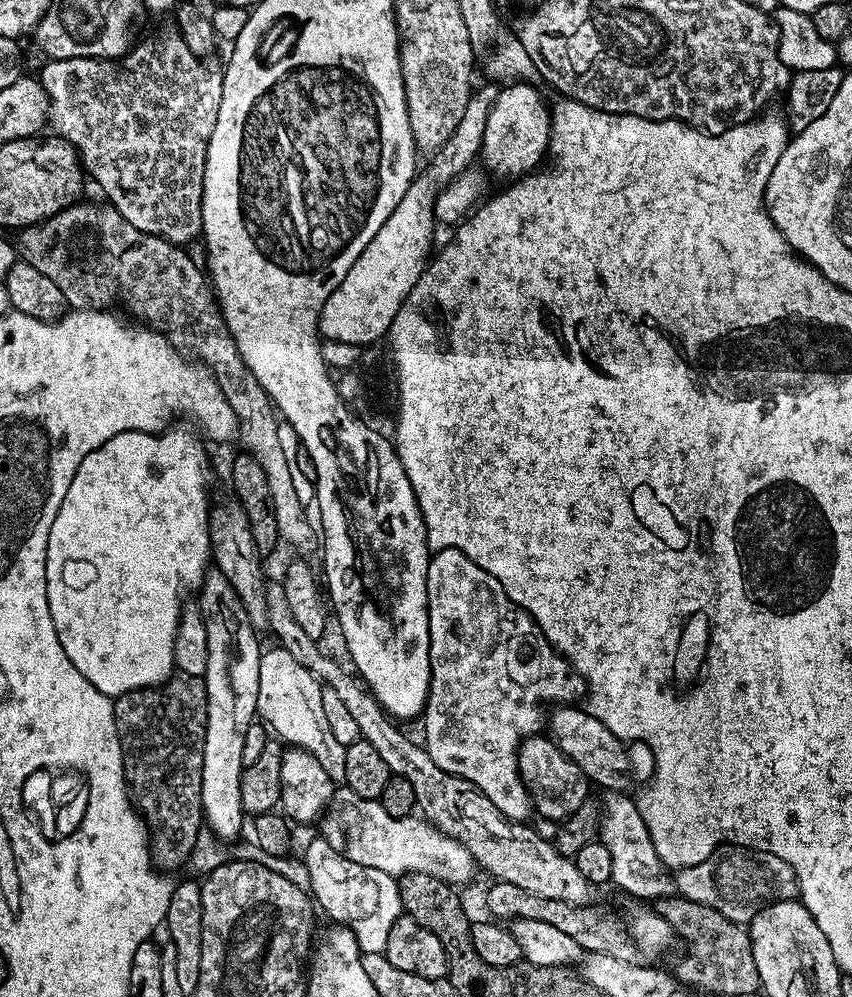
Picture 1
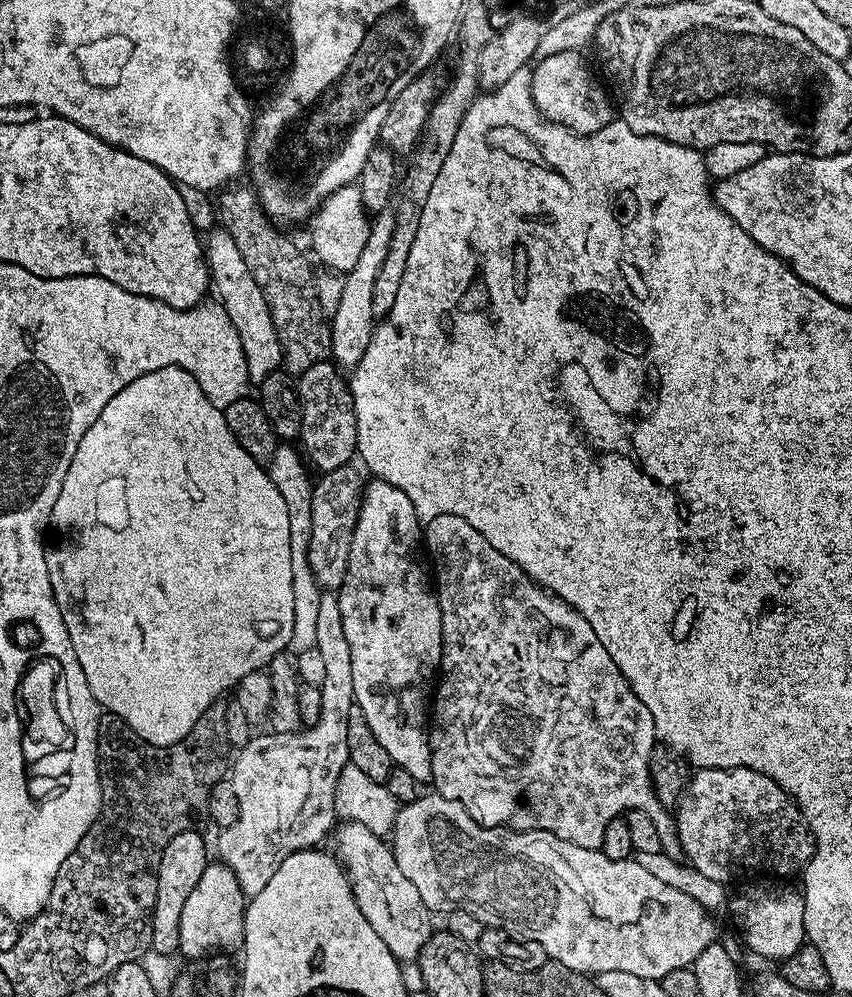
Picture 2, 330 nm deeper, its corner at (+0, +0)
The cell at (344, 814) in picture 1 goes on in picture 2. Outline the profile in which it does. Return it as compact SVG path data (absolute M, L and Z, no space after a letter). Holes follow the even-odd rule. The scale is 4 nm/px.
M421 794L414 802L403 805L390 833L390 845L398 867L402 869L402 874L406 874L406 878L410 878L410 883L416 887L418 895L422 897L422 902L426 902L429 910L435 910L437 913L440 911L441 914L447 914L459 908L470 910L488 926L500 926L505 923L503 920L508 920L507 927L516 934L530 934L530 938L538 942L542 950L546 950L549 961L585 974L622 970L623 973L638 974L641 978L660 981L666 974L670 974L670 970L691 968L698 954L706 950L706 946L717 943L716 924L712 921L713 913L698 902L694 902L690 894L682 894L679 886L669 882L665 877L664 881L662 877L655 876L646 865L639 864L639 862L644 863L639 859L611 860L606 858L606 854L602 851L574 846L549 832L518 832L515 828L485 828L457 800L451 800L439 794L431 795Z

